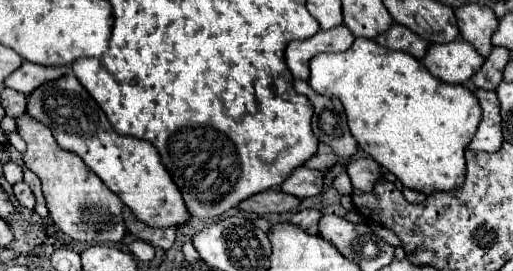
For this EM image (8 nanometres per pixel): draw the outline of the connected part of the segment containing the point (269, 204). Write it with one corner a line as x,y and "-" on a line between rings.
280,189
262,191
258,195
252,195
250,199
242,201
238,207
250,213
258,215
270,215
270,213
288,213
300,205
300,199
288,193
282,193

